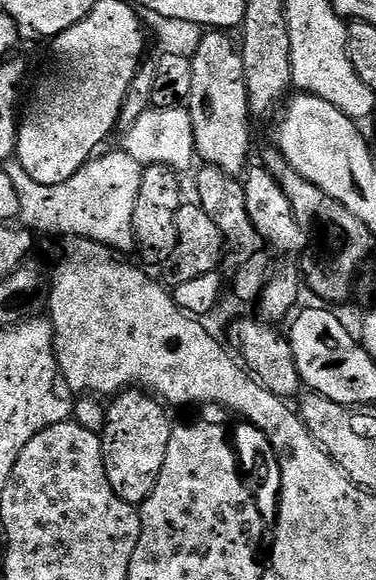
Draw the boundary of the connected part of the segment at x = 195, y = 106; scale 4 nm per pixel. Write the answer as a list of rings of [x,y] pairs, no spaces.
[[[211,29],[206,33],[200,34],[203,35],[199,39],[199,44],[195,47],[195,55],[190,56],[191,64],[193,65],[193,89],[191,90],[191,95],[187,99],[185,104],[188,111],[191,113],[191,138],[193,140],[193,151],[196,156],[199,155],[203,158],[202,162],[209,167],[216,167],[225,172],[226,175],[233,175],[236,177],[242,176],[244,172],[248,170],[249,162],[247,163],[247,158],[251,155],[251,119],[253,120],[253,112],[251,106],[249,105],[249,93],[247,92],[247,86],[245,85],[245,65],[241,61],[239,56],[239,47],[237,46],[236,40],[235,43],[230,39],[230,34],[224,33],[219,29]]]

